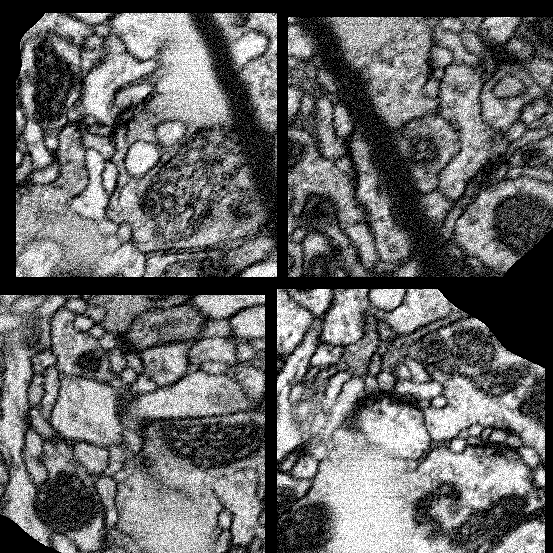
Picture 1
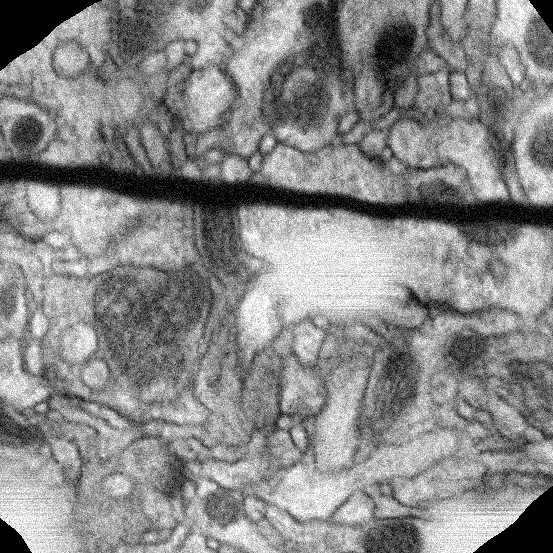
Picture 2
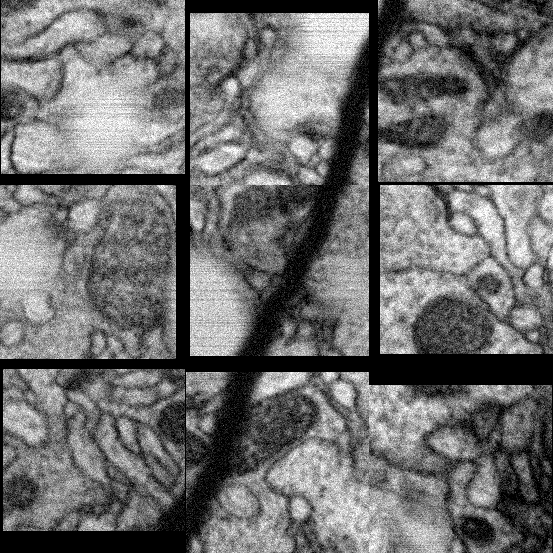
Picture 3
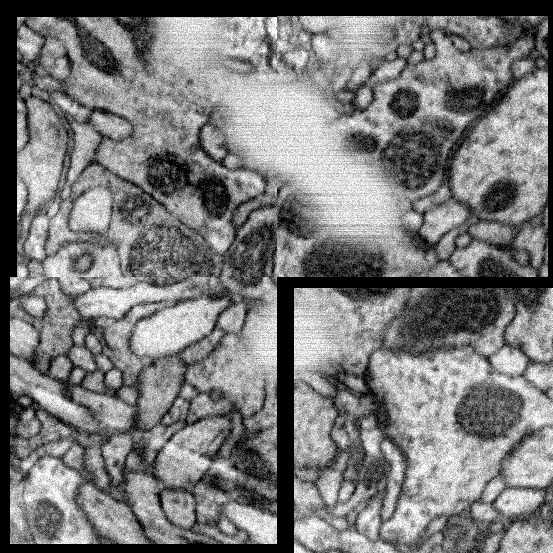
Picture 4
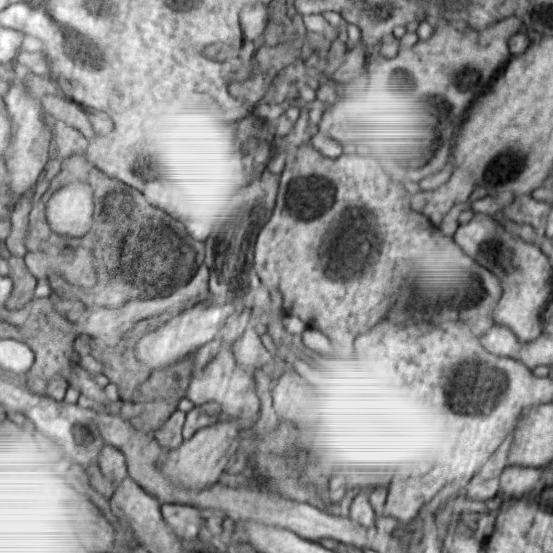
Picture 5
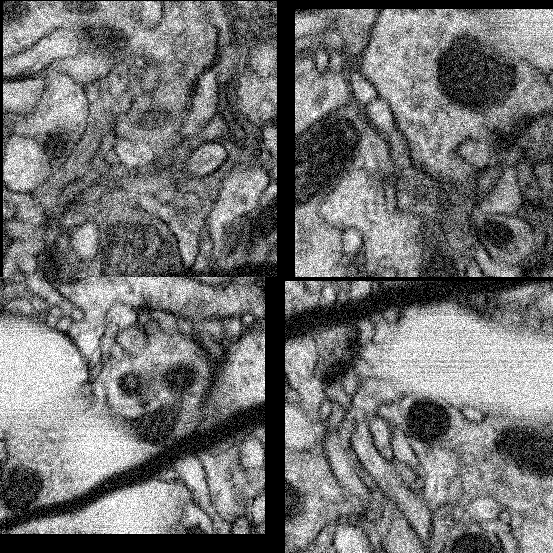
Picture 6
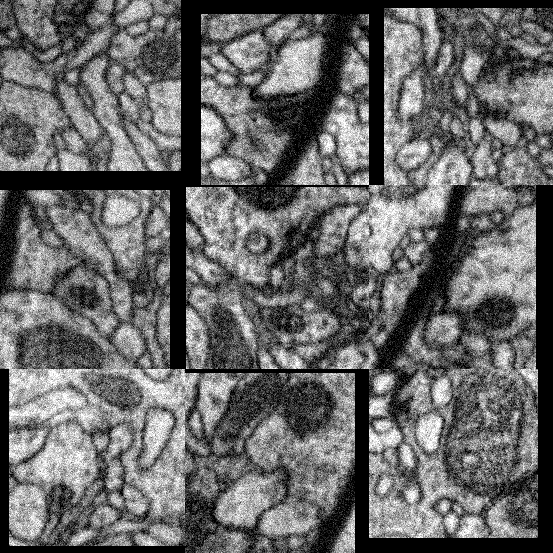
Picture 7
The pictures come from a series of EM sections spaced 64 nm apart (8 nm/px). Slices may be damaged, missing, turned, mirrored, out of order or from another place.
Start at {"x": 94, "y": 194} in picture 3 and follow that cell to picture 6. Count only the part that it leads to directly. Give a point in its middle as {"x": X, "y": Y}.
{"x": 81, "y": 214}

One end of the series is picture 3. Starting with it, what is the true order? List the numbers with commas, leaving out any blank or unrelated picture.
3, 6, 7, 1, 2, 5, 4

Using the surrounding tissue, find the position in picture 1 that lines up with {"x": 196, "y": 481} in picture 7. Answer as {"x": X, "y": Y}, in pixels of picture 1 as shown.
{"x": 248, "y": 246}

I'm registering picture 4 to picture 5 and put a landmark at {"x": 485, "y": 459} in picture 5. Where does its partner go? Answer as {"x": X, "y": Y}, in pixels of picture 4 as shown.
{"x": 494, "y": 479}

